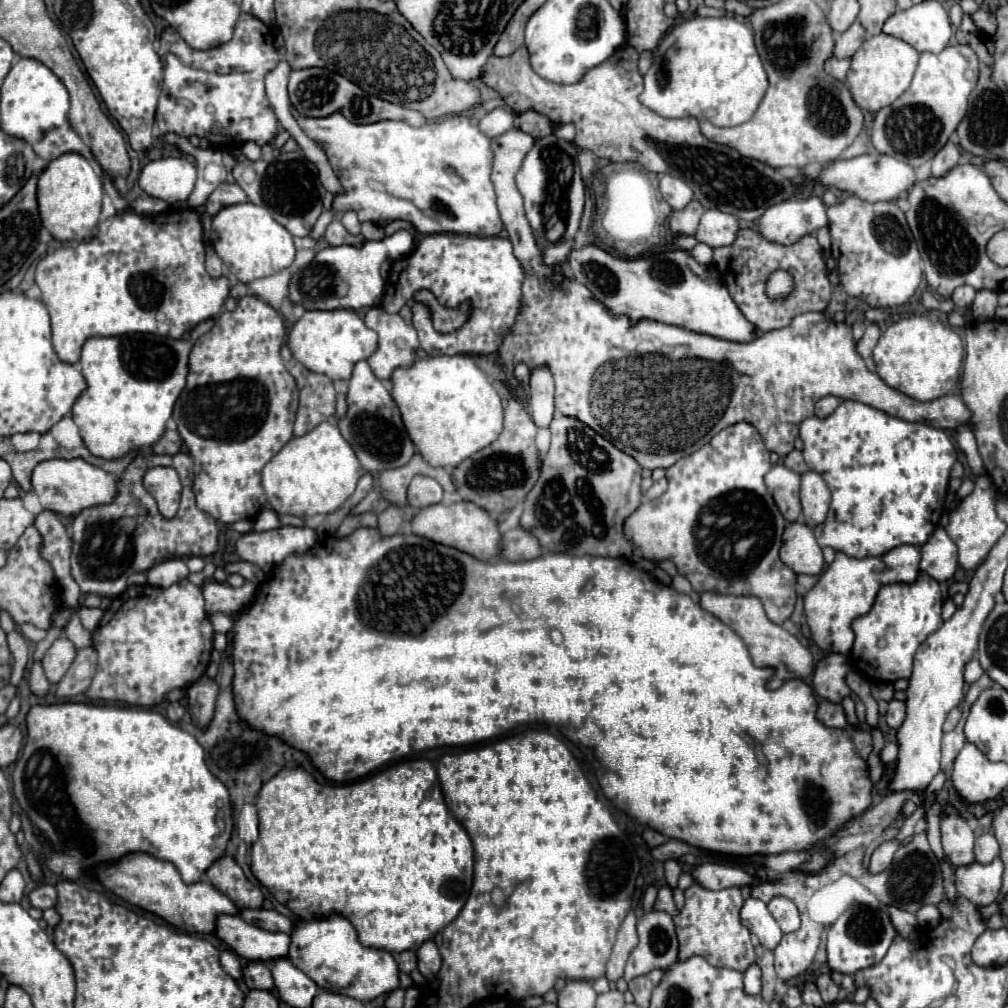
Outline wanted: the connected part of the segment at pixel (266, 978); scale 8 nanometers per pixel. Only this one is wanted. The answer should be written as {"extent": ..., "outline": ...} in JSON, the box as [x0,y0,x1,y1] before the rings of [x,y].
{"extent":[243,961,275,991],"outline":[[[253,961],[245,967],[243,971],[243,979],[245,979],[245,985],[249,989],[261,989],[261,991],[273,991],[275,989],[275,983],[273,983],[273,975],[271,975],[271,969],[267,963],[263,961]]]}

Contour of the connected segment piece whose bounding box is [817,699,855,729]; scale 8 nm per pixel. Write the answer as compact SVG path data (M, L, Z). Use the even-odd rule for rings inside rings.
M825 699L819 701L817 719L819 719L825 727L831 727L831 729L845 729L845 727L847 727L847 729L855 729L855 727L849 727L849 725L847 725L843 707L841 707L841 705L835 705L835 703L829 703L829 701L825 701Z

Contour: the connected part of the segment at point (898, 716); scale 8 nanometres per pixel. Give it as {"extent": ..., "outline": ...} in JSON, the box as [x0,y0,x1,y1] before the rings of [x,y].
{"extent":[885,699,905,729],"outline":[[[895,699],[889,701],[889,709],[885,713],[885,719],[887,719],[889,727],[897,729],[905,719],[905,703],[903,701],[895,701]]]}

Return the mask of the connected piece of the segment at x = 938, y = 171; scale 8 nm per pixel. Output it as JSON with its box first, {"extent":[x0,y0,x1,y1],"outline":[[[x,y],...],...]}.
{"extent":[933,141,959,175],"outline":[[[947,141],[945,147],[933,157],[933,175],[945,175],[951,167],[955,167],[959,163],[959,149],[953,141]]]}

